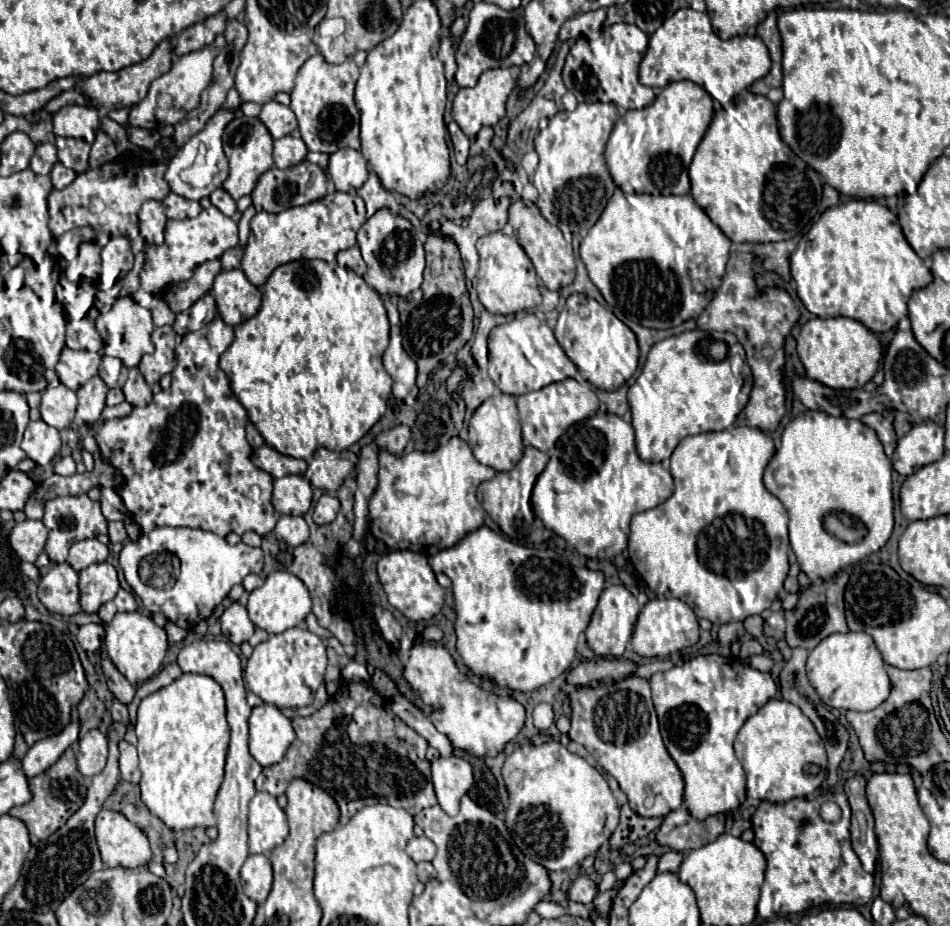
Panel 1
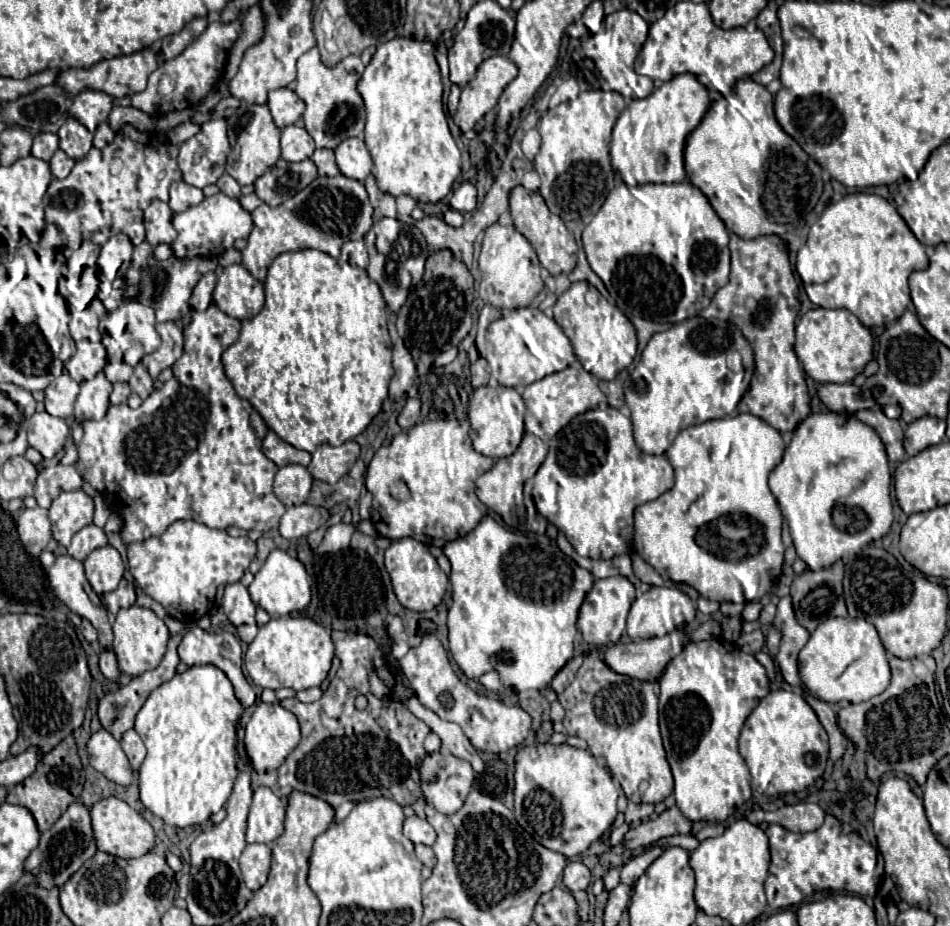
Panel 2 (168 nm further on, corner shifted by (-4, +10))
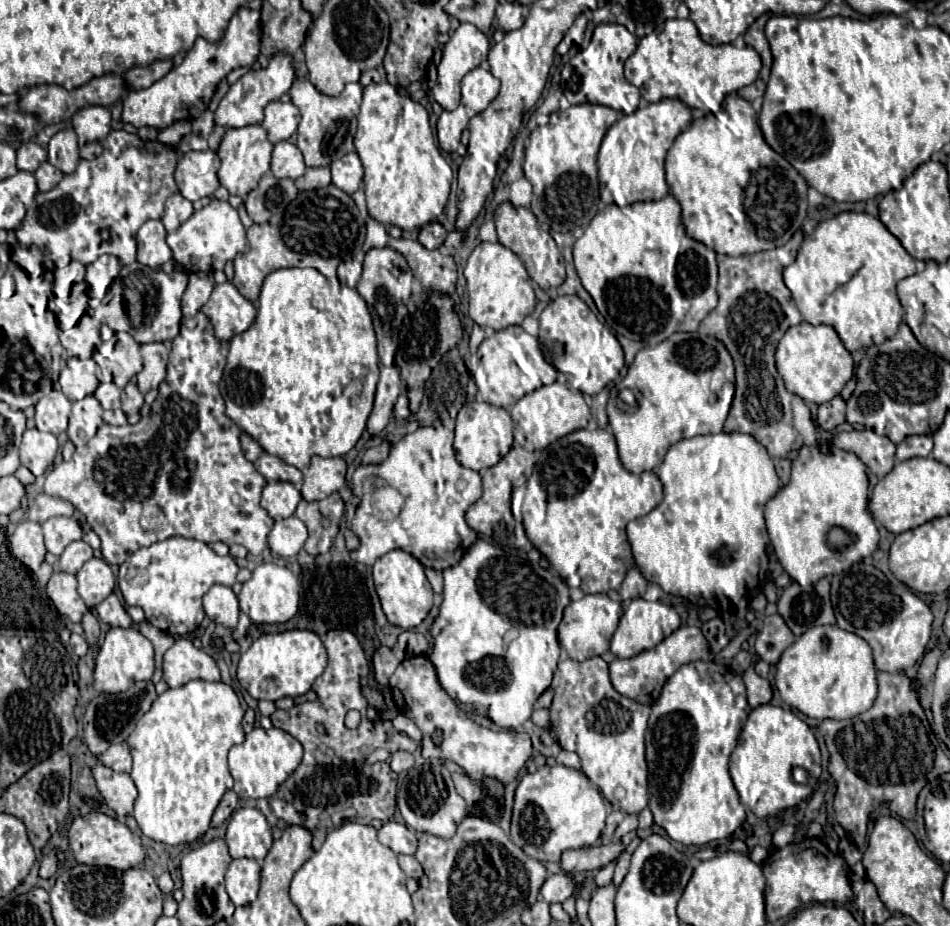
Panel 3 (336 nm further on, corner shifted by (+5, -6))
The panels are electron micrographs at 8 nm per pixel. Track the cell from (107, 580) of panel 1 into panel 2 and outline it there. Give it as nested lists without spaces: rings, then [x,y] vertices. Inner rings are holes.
[[[112,546],[96,548],[84,560],[84,568],[86,568],[86,578],[98,596],[112,592],[124,574],[124,562],[118,550]]]

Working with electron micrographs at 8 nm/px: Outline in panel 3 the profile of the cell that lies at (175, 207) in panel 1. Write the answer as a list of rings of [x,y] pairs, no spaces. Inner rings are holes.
[[[173,194],[167,198],[165,202],[165,212],[161,222],[165,224],[167,232],[173,232],[175,228],[179,228],[179,224],[183,224],[189,216],[193,214],[193,204],[189,200],[185,200],[181,194]]]

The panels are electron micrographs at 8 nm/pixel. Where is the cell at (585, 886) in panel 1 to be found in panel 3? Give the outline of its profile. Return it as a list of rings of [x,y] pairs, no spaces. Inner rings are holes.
[[[559,872],[559,874],[553,874],[551,878],[545,880],[545,884],[541,888],[541,896],[549,904],[565,902],[573,894],[573,888],[575,888],[573,878],[569,874],[565,874],[565,872]]]

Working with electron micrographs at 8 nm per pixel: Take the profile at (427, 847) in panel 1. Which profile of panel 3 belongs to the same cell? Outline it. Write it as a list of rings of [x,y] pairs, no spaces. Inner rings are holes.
[[[387,822],[379,828],[379,842],[389,846],[395,854],[409,854],[413,856],[417,852],[417,836],[411,832],[405,824]]]

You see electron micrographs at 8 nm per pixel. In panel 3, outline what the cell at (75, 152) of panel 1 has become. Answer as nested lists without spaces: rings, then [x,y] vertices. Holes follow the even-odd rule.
[[[65,128],[57,132],[47,146],[47,162],[59,168],[63,174],[71,174],[77,164],[79,164],[79,146],[77,146],[77,136],[73,128]]]

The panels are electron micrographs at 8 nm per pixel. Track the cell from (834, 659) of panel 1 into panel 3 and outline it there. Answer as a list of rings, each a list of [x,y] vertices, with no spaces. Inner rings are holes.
[[[839,626],[809,628],[777,662],[775,686],[789,706],[809,718],[845,720],[867,712],[877,698],[875,664],[869,644]]]

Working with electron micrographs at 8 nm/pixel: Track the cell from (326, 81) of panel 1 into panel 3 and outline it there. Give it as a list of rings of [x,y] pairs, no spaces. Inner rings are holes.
[[[307,76],[295,78],[289,90],[289,96],[291,96],[291,102],[301,112],[301,122],[297,130],[297,148],[303,152],[307,166],[329,166],[333,160],[339,160],[339,156],[345,156],[355,150],[353,136],[357,130],[357,112],[361,104],[361,92],[363,92],[361,84],[349,82],[345,84],[343,92],[337,98],[333,98],[333,96],[321,94],[309,82]]]

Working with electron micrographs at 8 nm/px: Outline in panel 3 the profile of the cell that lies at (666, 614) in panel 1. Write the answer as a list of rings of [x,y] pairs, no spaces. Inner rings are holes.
[[[635,598],[619,620],[619,628],[615,630],[611,638],[611,652],[617,658],[631,658],[643,650],[655,648],[663,638],[673,634],[679,626],[681,626],[681,618],[673,606],[663,604],[663,602],[647,602],[643,598]]]

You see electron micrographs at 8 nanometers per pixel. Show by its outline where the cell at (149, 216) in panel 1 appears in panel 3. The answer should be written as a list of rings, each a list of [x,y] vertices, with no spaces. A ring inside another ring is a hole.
[[[147,220],[137,232],[137,260],[149,268],[159,268],[171,260],[171,248],[165,242],[161,220]]]

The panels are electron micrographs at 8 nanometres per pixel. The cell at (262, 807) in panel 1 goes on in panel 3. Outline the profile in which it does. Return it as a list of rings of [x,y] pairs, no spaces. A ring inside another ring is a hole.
[[[251,804],[233,812],[227,824],[225,840],[233,858],[253,858],[257,862],[267,856],[273,844],[267,818]]]

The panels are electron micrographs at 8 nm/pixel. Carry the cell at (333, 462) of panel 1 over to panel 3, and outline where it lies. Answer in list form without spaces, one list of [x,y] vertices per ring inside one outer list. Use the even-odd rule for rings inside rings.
[[[313,456],[307,474],[303,476],[301,494],[305,500],[325,500],[329,494],[345,486],[347,464],[343,458]]]

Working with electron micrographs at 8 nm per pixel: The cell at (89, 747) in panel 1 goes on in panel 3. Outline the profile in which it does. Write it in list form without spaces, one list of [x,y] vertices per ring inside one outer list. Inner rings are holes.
[[[97,762],[97,766],[93,768],[91,774],[97,782],[101,796],[105,798],[105,802],[111,810],[115,810],[119,816],[127,816],[133,812],[137,788],[135,788],[135,782],[131,780],[129,774],[115,772],[101,762]]]

